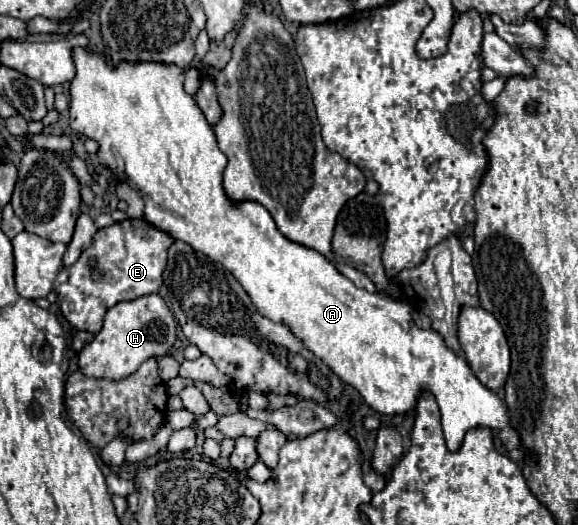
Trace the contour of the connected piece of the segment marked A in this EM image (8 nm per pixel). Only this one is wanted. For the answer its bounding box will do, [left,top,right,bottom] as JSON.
[69,47,529,463]

